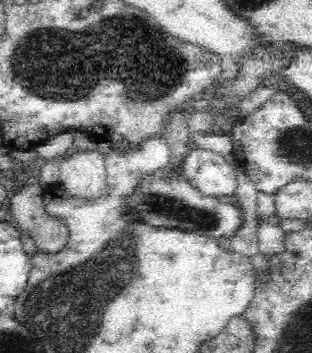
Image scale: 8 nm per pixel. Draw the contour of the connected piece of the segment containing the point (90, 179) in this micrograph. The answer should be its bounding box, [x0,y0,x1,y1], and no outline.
[59,150,105,199]

